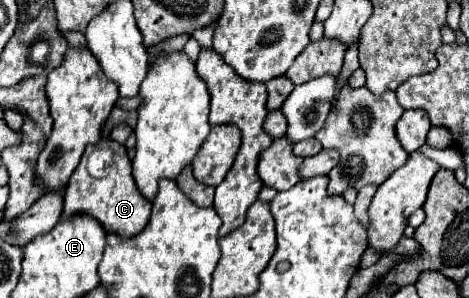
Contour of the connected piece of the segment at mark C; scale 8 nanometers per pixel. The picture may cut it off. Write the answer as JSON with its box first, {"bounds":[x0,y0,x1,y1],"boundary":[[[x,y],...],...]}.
{"bounds":[62,139,152,237],"boundary":[[[102,139],[98,143],[98,147],[102,149],[112,149],[114,151],[114,161],[116,161],[116,169],[112,169],[110,175],[106,175],[106,179],[94,179],[88,171],[86,165],[82,165],[86,161],[88,151],[84,153],[80,165],[76,167],[76,171],[70,177],[70,183],[64,191],[64,213],[62,217],[72,217],[72,215],[90,215],[96,221],[100,221],[100,225],[108,231],[108,233],[116,233],[120,237],[136,237],[148,223],[150,219],[150,209],[152,203],[146,201],[132,177],[132,165],[130,159],[126,155],[126,147],[112,141],[112,139]]]}

